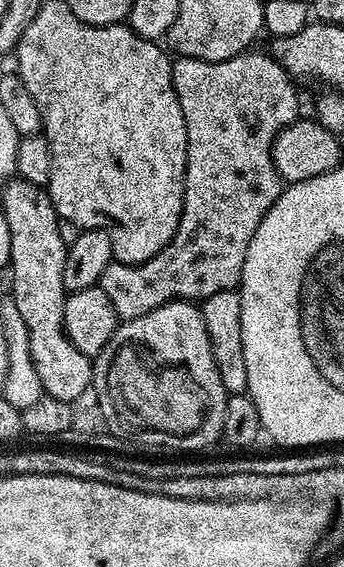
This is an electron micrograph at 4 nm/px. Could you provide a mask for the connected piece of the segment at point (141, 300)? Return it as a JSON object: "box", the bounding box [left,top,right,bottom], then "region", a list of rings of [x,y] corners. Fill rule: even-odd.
{"box":[97,49,301,321],"region":[[[255,49],[225,61],[179,57],[172,62],[171,72],[177,101],[181,101],[187,134],[183,212],[177,233],[173,233],[169,245],[165,245],[161,253],[144,263],[113,261],[105,273],[101,273],[97,285],[105,297],[109,297],[113,309],[123,321],[145,317],[145,313],[153,313],[153,309],[172,303],[174,299],[202,301],[213,293],[238,288],[245,265],[245,253],[249,253],[249,241],[253,241],[257,225],[261,225],[265,213],[269,213],[285,186],[279,178],[271,152],[275,138],[301,115],[299,95],[295,92],[296,80],[270,54],[258,55]]]}

